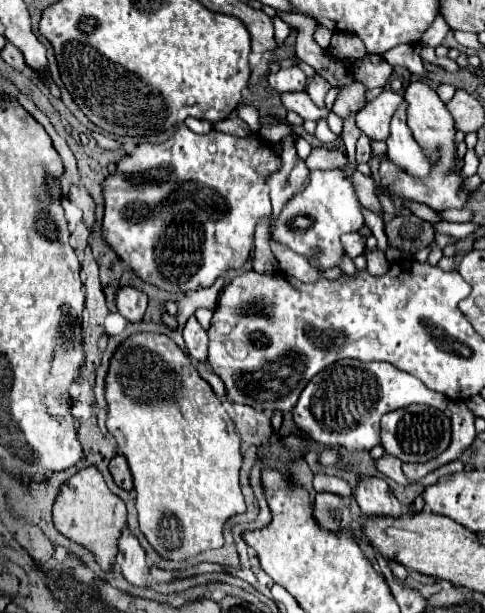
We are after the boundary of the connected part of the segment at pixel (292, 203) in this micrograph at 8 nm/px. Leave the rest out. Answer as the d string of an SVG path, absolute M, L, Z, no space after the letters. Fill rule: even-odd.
M311 170L307 186L301 192L293 194L293 198L285 204L279 218L275 220L271 228L271 240L305 256L313 268L329 270L329 268L339 266L339 262L345 256L345 250L339 240L341 234L357 232L361 226L363 226L363 214L361 214L359 200L357 200L351 180L341 170L327 170L327 172ZM295 216L309 218L311 226L307 230L293 230L291 220Z

